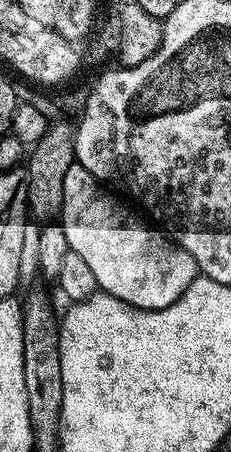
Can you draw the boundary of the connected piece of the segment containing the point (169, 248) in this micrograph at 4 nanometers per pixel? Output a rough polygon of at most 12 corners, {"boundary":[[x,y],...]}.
{"boundary":[[76,162],[61,212],[99,290],[173,305],[197,261]]}

